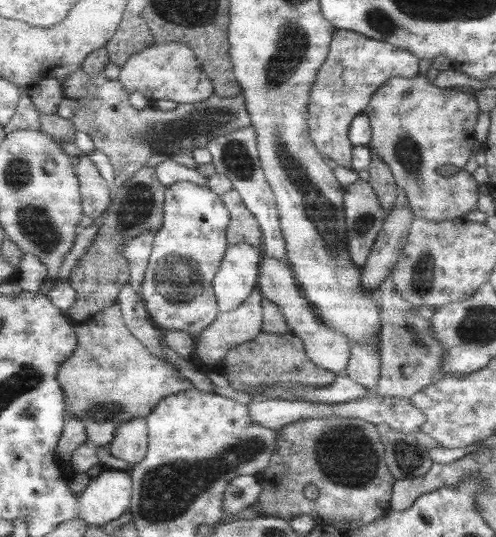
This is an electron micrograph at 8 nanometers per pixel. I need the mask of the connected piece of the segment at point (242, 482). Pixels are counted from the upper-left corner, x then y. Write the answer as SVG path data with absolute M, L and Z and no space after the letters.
M241 475L230 480L223 493L222 504L228 520L234 520L240 510L255 504L261 491L256 475Z

